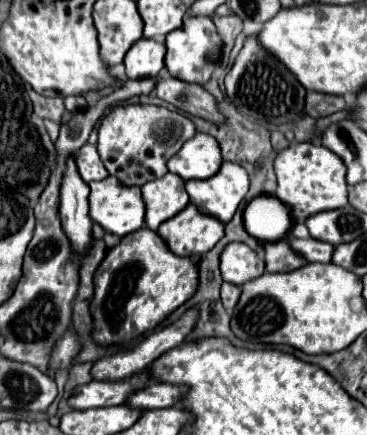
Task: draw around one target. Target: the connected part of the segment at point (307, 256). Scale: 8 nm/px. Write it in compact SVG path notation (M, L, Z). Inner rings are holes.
M294 238L290 242L290 246L294 248L294 252L298 252L306 262L330 262L334 246L328 242L320 242L314 238L306 238L306 240L298 240Z

